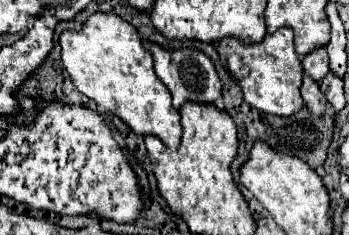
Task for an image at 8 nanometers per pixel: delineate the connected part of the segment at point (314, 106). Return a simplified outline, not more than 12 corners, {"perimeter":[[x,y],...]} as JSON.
{"perimeter":[[303,75],[301,95],[313,115],[325,111],[325,95],[317,81]]}

